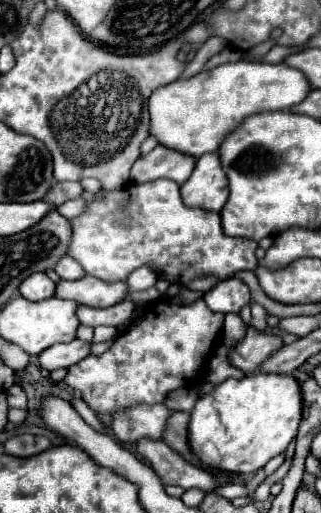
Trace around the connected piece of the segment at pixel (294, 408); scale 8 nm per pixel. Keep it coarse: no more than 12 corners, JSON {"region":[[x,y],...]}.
{"region":[[291,374],[227,378],[191,410],[191,452],[251,474],[301,422]]}

